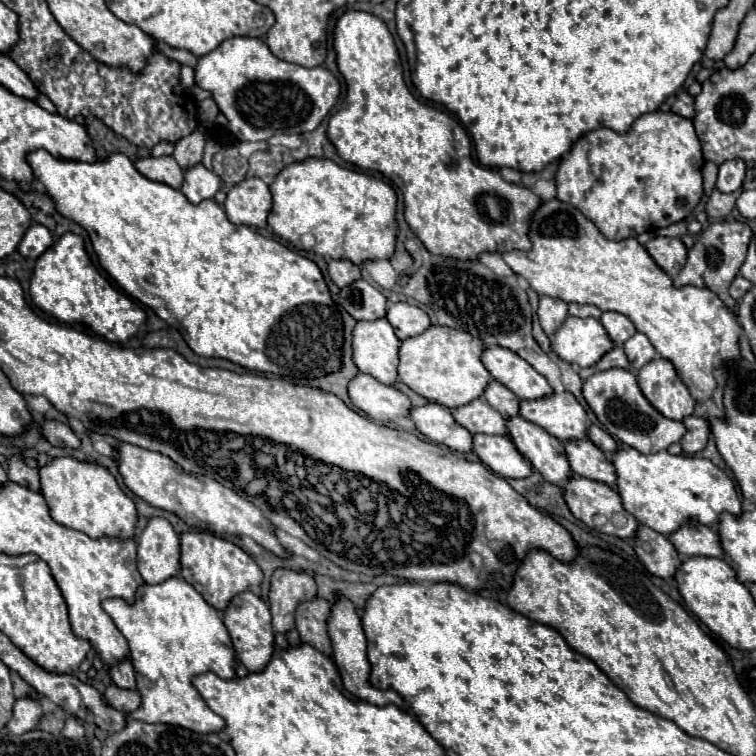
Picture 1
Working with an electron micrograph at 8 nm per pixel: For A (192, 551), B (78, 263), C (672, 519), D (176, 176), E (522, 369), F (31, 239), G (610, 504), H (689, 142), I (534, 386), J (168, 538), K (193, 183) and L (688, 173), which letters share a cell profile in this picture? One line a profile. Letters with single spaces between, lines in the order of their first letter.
A
B
C
D
E I
F
G
H L
J
K

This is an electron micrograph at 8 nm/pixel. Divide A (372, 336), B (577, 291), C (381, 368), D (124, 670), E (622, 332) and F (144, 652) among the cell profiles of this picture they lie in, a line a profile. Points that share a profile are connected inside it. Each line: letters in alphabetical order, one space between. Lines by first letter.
A C
B
D
E
F

